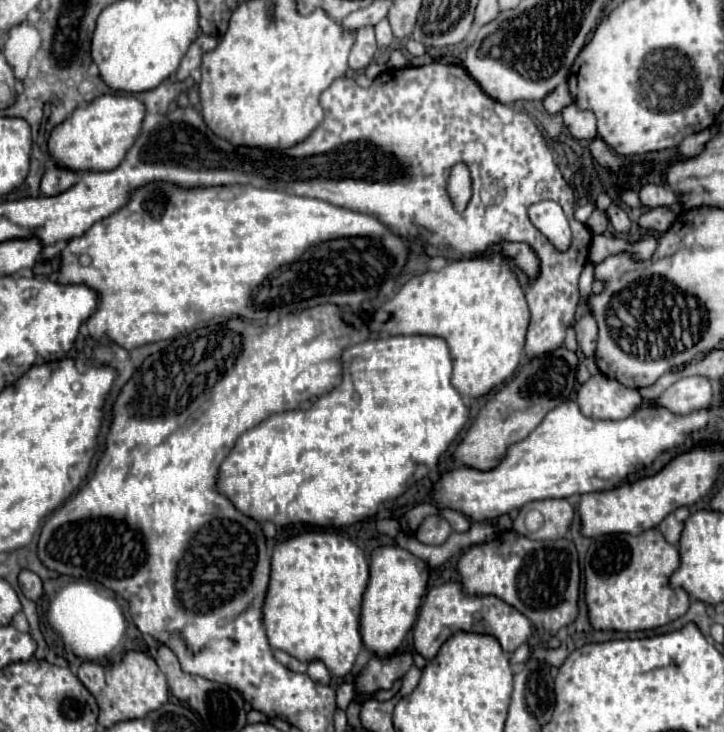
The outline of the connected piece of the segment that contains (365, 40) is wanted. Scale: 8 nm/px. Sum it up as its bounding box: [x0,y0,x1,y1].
[350,27,376,71]

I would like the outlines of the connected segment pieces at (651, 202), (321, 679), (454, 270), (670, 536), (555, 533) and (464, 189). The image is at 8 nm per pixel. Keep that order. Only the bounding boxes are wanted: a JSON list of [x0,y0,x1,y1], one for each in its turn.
[[640,185,682,215],[306,661,330,685],[370,243,540,395],[658,507,688,545],[512,499,574,541],[446,163,472,211]]

